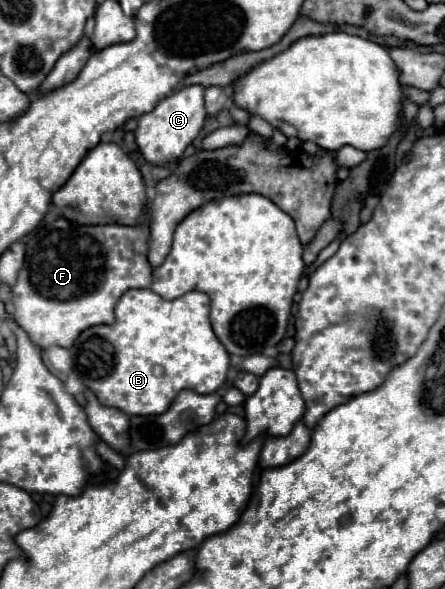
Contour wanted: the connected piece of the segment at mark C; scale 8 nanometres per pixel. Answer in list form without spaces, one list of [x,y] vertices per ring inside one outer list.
[[[188,85],[182,87],[180,91],[164,97],[150,113],[144,113],[138,119],[138,129],[136,133],[136,145],[142,157],[150,165],[168,165],[168,163],[178,163],[186,151],[186,147],[198,137],[202,125],[206,119],[206,109],[204,109],[204,87],[200,85]]]

